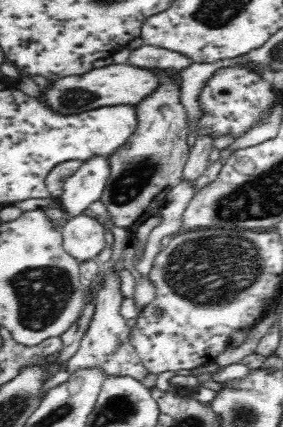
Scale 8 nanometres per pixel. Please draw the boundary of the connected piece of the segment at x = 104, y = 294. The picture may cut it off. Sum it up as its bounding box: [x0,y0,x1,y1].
[66,274,151,385]

